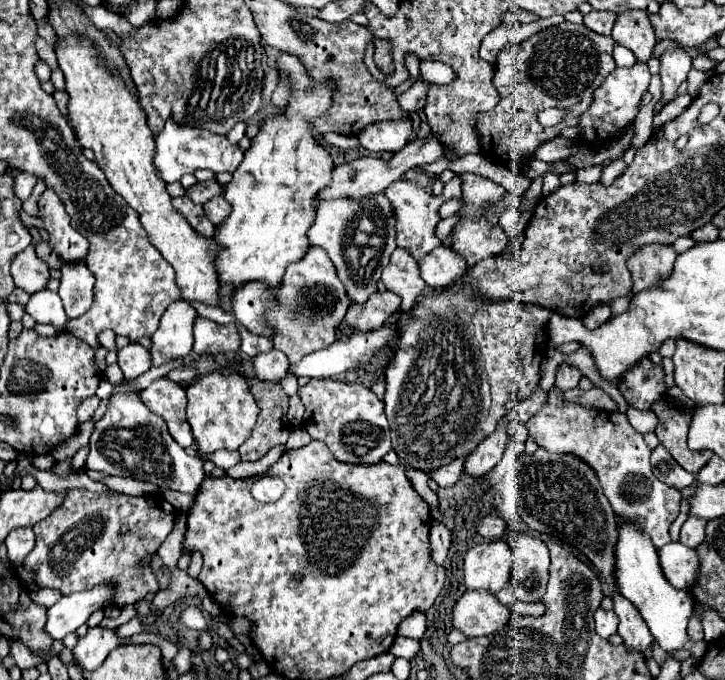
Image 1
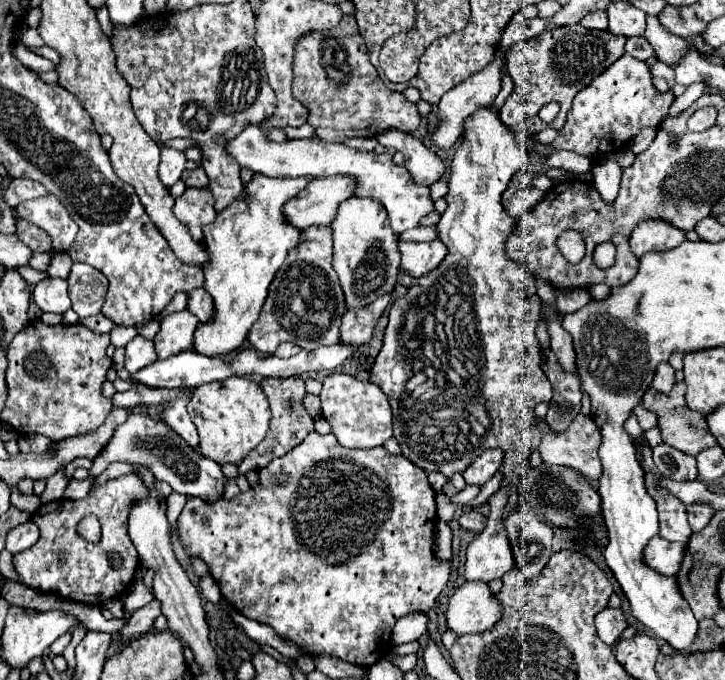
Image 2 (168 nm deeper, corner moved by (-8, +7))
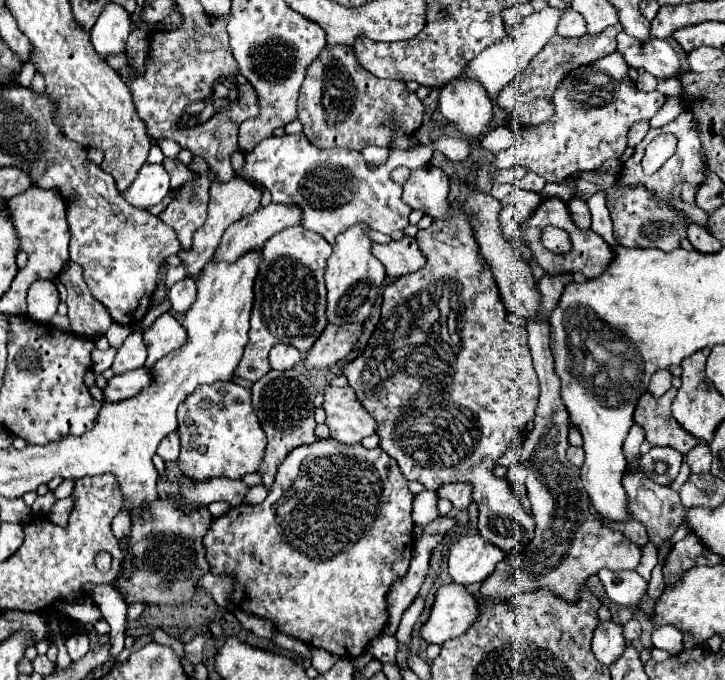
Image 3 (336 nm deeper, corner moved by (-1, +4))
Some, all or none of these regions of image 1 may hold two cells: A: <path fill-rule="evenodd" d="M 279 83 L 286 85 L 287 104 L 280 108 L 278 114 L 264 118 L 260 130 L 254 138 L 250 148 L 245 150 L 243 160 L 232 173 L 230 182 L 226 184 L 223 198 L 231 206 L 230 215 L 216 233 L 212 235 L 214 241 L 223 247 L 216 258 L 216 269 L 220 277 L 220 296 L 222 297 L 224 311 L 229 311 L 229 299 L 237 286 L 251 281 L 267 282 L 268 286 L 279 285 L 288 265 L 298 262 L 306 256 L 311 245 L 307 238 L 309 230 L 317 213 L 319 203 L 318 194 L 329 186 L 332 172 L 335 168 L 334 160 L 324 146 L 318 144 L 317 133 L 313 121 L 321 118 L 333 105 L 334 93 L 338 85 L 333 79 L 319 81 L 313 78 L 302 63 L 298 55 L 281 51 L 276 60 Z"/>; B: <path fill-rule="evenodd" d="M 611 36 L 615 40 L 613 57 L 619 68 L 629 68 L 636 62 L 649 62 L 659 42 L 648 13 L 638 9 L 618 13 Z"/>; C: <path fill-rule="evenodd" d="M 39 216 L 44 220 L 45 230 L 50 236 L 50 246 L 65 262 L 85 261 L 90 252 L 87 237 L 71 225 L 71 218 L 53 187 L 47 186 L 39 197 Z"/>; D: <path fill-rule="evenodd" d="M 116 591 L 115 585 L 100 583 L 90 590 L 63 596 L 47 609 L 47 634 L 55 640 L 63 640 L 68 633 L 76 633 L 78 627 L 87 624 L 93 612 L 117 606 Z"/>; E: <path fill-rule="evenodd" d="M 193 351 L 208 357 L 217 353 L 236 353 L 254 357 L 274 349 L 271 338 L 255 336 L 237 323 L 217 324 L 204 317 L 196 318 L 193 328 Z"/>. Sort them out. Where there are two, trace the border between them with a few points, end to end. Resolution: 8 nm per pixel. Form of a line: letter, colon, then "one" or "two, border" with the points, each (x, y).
A: one
B: two, border (615, 43), (625, 45), (637, 61)
C: one
D: one
E: two, border (237, 325), (240, 333), (239, 350), (241, 353)

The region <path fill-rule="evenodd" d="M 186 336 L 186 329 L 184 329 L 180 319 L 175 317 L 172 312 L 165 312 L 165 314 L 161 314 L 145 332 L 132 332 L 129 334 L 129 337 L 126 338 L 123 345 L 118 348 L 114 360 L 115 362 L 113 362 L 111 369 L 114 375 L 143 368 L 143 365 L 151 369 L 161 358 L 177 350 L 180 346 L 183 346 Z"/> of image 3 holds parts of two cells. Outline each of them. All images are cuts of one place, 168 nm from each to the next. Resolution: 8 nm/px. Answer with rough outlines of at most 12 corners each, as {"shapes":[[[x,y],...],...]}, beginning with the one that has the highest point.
{"shapes":[[[172,312],[142,333],[145,367],[183,346],[187,332]],[[132,332],[118,348],[114,375],[143,368],[147,346]]]}

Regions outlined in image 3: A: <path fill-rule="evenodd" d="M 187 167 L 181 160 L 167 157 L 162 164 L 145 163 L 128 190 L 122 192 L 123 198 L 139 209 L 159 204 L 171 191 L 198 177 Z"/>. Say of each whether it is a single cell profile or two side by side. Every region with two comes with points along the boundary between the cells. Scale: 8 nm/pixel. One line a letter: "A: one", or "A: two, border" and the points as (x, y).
A: two, border (162, 163), (169, 176), (169, 188), (171, 190)

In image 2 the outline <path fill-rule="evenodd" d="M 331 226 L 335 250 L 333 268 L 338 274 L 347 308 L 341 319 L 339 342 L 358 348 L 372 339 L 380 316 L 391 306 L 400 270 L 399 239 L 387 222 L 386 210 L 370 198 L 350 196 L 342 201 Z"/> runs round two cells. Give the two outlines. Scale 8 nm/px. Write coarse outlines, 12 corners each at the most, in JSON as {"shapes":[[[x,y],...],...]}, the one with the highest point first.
{"shapes":[[[374,199],[331,226],[347,310],[394,295],[399,239]],[[393,295],[370,306],[346,310],[339,342],[355,348],[373,337],[376,323]]]}

